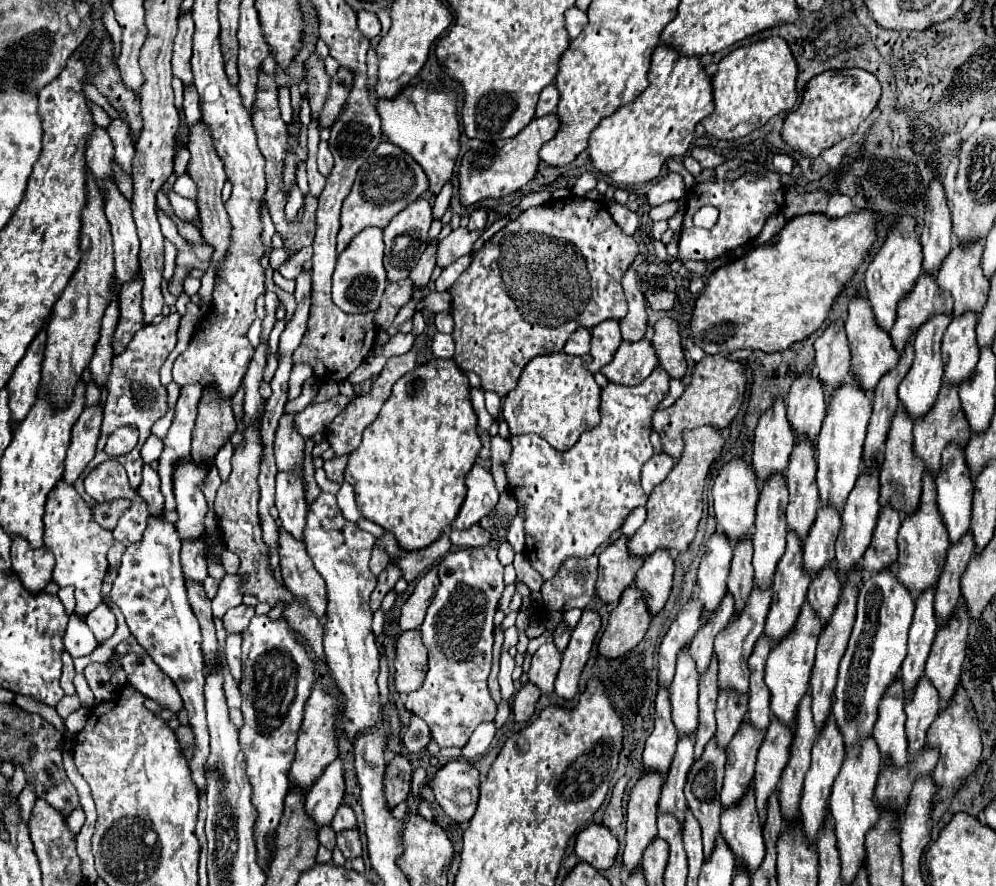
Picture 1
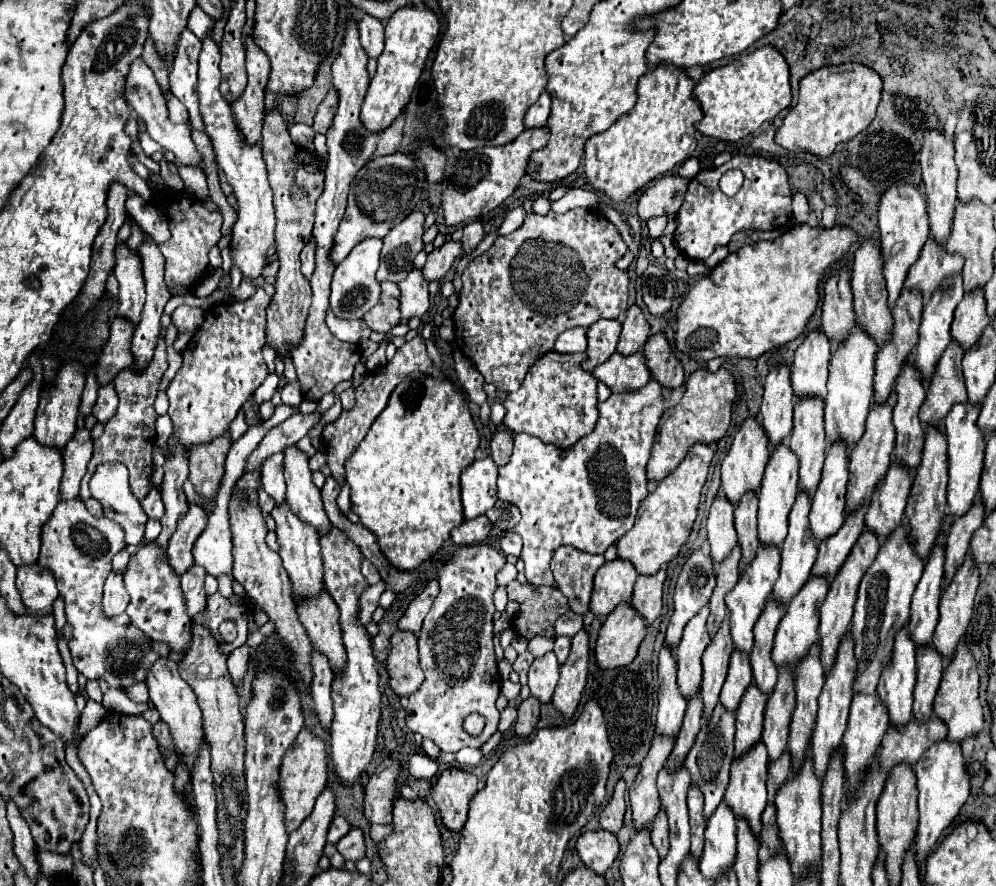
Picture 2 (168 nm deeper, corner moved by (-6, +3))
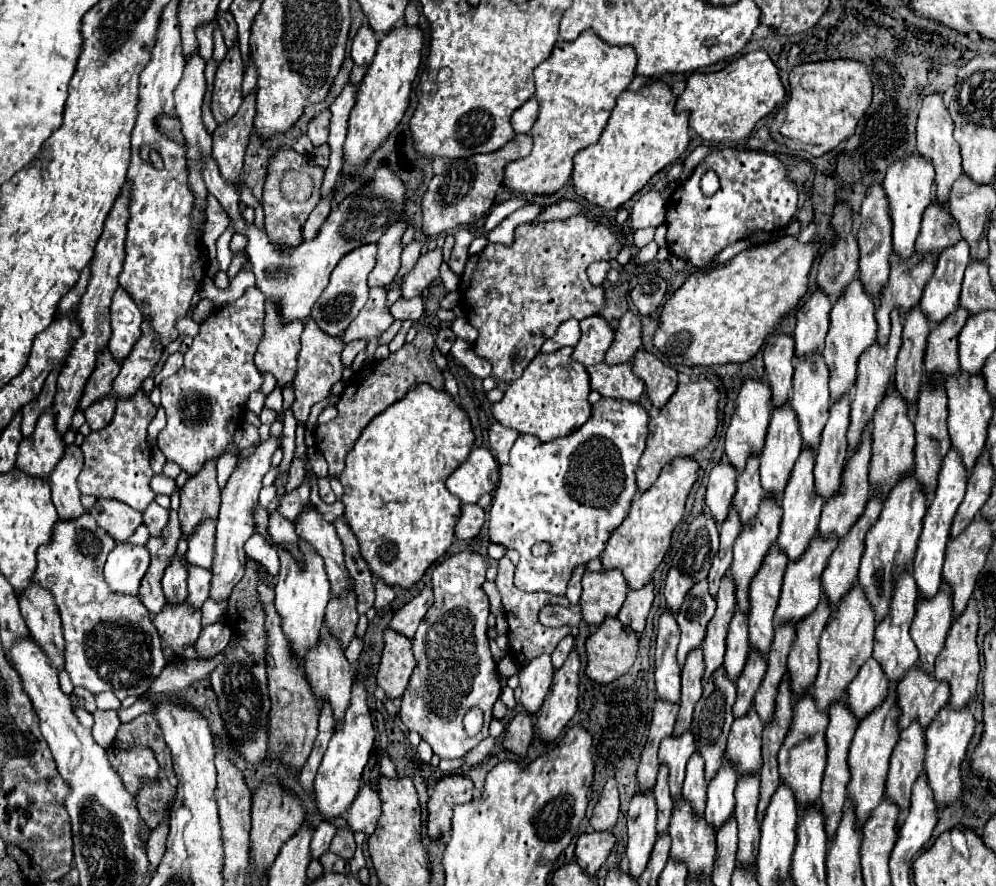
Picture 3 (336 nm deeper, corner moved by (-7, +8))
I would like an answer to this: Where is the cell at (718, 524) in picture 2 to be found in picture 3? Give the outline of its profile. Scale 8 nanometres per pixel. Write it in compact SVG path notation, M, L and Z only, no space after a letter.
M720 459L708 477L708 489L706 489L706 505L716 519L716 523L722 523L728 515L728 507L732 503L732 497L736 493L736 469L726 461Z

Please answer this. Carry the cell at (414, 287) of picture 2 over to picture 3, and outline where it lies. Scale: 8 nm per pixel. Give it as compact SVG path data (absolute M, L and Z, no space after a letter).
M422 297L398 299L398 301L390 307L390 311L392 311L394 321L406 321L406 319L416 321L416 319L422 315L422 311L424 311L424 299L422 299Z

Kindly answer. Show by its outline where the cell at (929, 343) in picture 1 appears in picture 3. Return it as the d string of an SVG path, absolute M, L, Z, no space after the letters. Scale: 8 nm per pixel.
M964 239L940 253L934 275L926 283L920 299L920 307L932 325L946 319L958 307L960 283L968 261L970 251Z

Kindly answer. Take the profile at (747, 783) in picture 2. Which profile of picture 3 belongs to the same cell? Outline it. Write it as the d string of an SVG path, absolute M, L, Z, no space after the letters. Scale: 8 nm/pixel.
M756 709L732 723L732 731L728 735L728 749L726 759L730 759L740 775L742 773L758 773L762 763L762 729L760 715Z

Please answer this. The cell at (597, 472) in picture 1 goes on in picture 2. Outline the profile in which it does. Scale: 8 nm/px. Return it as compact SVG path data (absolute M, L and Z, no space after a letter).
M649 380L643 388L635 390L635 392L621 392L621 394L611 394L607 400L599 402L599 420L597 420L597 426L591 434L583 436L573 448L559 448L559 446L553 446L553 444L545 444L541 442L539 438L535 436L529 436L529 434L515 434L515 448L513 448L513 454L511 454L511 460L507 462L507 466L501 466L499 468L499 498L501 500L507 500L511 504L515 504L519 510L521 510L521 522L513 528L513 532L517 532L521 538L523 538L523 552L521 552L521 560L525 562L525 576L529 580L529 584L535 584L535 586L541 586L541 584L547 584L547 586L553 586L553 574L551 574L551 556L555 552L555 548L559 546L575 546L583 552L589 552L589 554L603 554L607 550L609 544L617 542L619 536L625 536L631 528L633 528L633 522L635 522L635 514L637 514L637 508L639 504L643 502L643 498L649 496L649 490L647 490L647 474L645 474L645 466L647 466L647 460L651 458L651 446L653 446L653 440L655 440L655 434L657 434L657 424L659 424L659 418L665 410L665 400L663 400L663 386L657 382L657 380Z

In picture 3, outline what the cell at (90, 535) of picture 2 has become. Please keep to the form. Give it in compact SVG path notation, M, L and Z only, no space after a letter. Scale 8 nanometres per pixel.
M88 513L72 521L58 521L50 545L38 549L38 567L34 573L34 583L52 591L54 601L58 605L66 639L66 671L70 675L72 685L84 687L92 695L112 691L118 699L126 699L130 695L144 697L152 681L156 681L162 673L166 657L162 651L160 635L156 635L156 627L150 619L150 613L140 603L140 599L136 595L116 595L114 591L108 591L108 585L104 583L102 569L114 545L116 541L104 529L100 529Z

